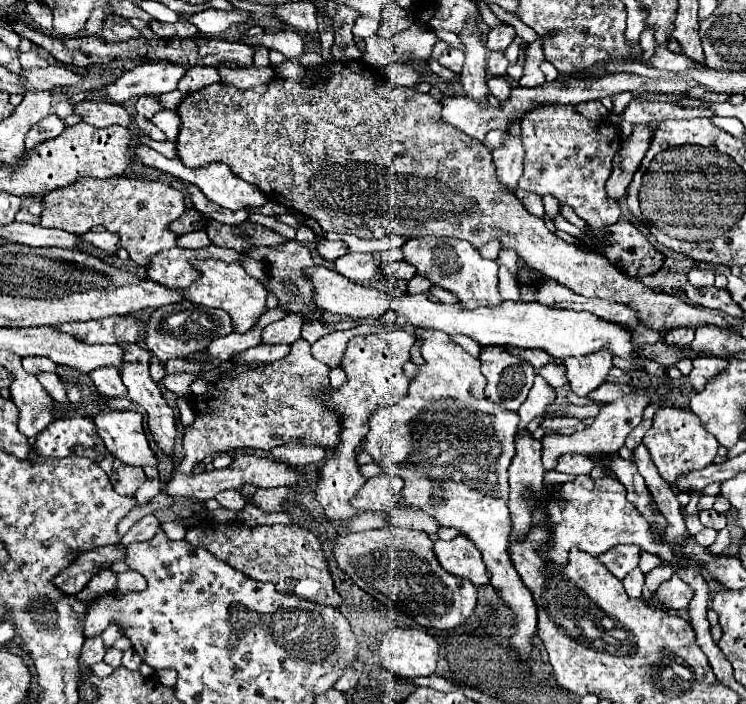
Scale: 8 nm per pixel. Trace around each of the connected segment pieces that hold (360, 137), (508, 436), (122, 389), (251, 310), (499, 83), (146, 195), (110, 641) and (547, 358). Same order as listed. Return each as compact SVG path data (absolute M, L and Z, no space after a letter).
M338 61L338 63L322 65L322 71L324 71L324 77L328 79L328 85L318 87L318 89L314 89L308 81L292 81L292 79L278 79L276 77L274 81L270 81L266 85L260 85L260 87L254 87L254 89L246 89L246 91L236 89L232 85L224 85L224 83L214 83L214 85L202 89L202 93L192 93L190 97L186 97L178 105L178 115L180 115L182 123L180 123L180 135L178 135L178 141L176 141L176 149L178 149L180 161L186 167L202 167L202 165L212 163L212 161L222 161L222 163L230 165L230 169L238 177L242 177L248 183L254 183L258 189L262 189L262 193L268 199L278 201L278 203L282 203L282 205L302 213L304 217L316 219L320 223L320 227L324 229L324 233L352 233L352 235L356 235L360 239L382 239L382 237L388 237L388 235L402 235L402 237L428 237L428 235L434 235L434 237L456 237L456 239L470 241L476 249L484 247L490 241L500 241L502 249L514 249L518 253L518 257L530 269L540 271L540 273L544 273L548 277L554 277L558 283L568 285L576 293L582 293L586 297L598 297L598 299L616 301L616 303L622 303L622 305L626 305L630 309L636 309L638 311L638 319L642 321L642 325L646 329L654 329L658 333L666 333L666 331L672 331L672 329L678 329L678 327L692 327L692 329L696 329L698 325L716 325L716 327L722 327L722 329L730 329L730 323L722 315L714 313L712 309L688 305L688 303L684 303L674 293L654 291L654 289L646 287L640 279L630 277L622 267L614 265L604 255L598 255L598 253L592 253L592 251L584 251L584 249L580 249L576 245L570 245L570 243L562 241L558 235L554 235L546 227L546 223L540 217L530 215L516 197L506 197L506 193L502 193L502 189L498 189L498 181L494 181L494 161L492 161L490 149L486 145L482 145L480 141L468 137L466 133L462 133L462 131L446 125L444 121L440 121L440 117L438 117L438 109L442 109L440 101L430 97L430 95L426 95L426 93L418 93L418 85L416 87L400 87L394 81L386 79L384 75L380 75L378 69L370 67L364 61L344 61L344 63Z
M424 329L418 333L418 337L424 341L420 351L426 363L420 367L420 373L410 381L410 389L404 399L372 413L364 449L374 457L374 463L384 467L386 473L402 477L402 497L406 503L422 509L440 525L458 529L480 549L484 563L492 573L490 585L512 611L514 633L510 637L510 645L522 661L528 661L534 651L536 603L532 591L522 583L518 571L514 569L514 563L508 553L510 509L506 505L508 465L516 453L516 431L520 415L516 411L504 409L500 403L494 403L486 397L486 377L480 371L480 359L468 355L458 343L450 341L446 333Z
M96 369L94 373L90 373L90 379L96 385L98 393L108 397L108 399L122 397L122 395L128 393L126 385L122 383L122 377L120 377L118 369Z
M194 261L196 267L202 271L202 277L198 281L194 281L190 285L190 289L184 291L184 297L192 303L198 305L208 305L208 307L218 307L230 313L232 321L234 321L234 331L236 333L246 333L256 321L258 317L264 313L264 305L266 305L266 289L254 281L242 265L234 263L234 265L226 265L224 261Z
M492 77L488 79L488 89L494 97L498 97L498 101L508 101L512 85L504 77Z
M80 177L76 183L44 195L46 209L40 217L42 227L58 227L70 233L86 233L94 225L104 225L110 233L120 235L122 247L140 267L150 267L150 257L176 247L178 235L170 231L170 223L186 211L186 195L166 183L134 177L94 179Z
M110 625L102 634L101 637L107 648L113 646L114 642L122 636L122 631L117 625Z
M520 349L520 351L516 351L516 353L520 353L520 357L522 357L524 361L530 361L530 365L534 365L536 369L540 369L540 367L552 363L552 359L554 359L552 355L544 353L542 349Z

